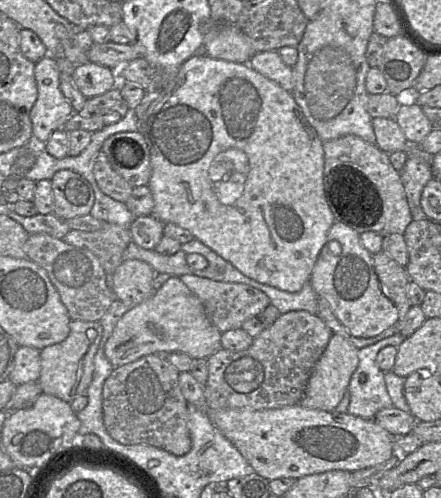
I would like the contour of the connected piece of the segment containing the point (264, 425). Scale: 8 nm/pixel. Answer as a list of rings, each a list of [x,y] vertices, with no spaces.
[[[190,372],[179,373],[179,384],[186,401],[204,411],[212,423],[253,467],[255,473],[268,480],[277,478],[299,479],[333,470],[354,472],[384,463],[395,455],[395,437],[374,420],[367,420],[349,413],[308,409],[299,403],[274,409],[216,410],[208,407],[203,386]]]

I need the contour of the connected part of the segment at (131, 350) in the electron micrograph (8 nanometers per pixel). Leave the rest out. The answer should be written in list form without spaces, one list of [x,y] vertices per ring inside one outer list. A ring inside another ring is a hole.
[[[170,276],[149,298],[129,307],[107,340],[104,353],[113,367],[162,351],[182,352],[193,359],[207,359],[222,348],[221,334],[222,332],[210,321],[199,298],[179,277]]]

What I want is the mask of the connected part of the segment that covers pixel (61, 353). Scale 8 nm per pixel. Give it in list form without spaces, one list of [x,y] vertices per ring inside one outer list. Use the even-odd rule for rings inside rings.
[[[71,320],[68,337],[57,344],[40,350],[40,376],[38,383],[43,393],[50,394],[71,403],[85,394],[94,373],[94,356],[102,338],[100,322]]]

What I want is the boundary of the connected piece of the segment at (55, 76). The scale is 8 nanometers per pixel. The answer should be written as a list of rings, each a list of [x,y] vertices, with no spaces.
[[[48,54],[35,63],[34,77],[37,100],[30,112],[32,133],[36,143],[45,143],[75,112],[61,92],[57,60],[53,56]]]

